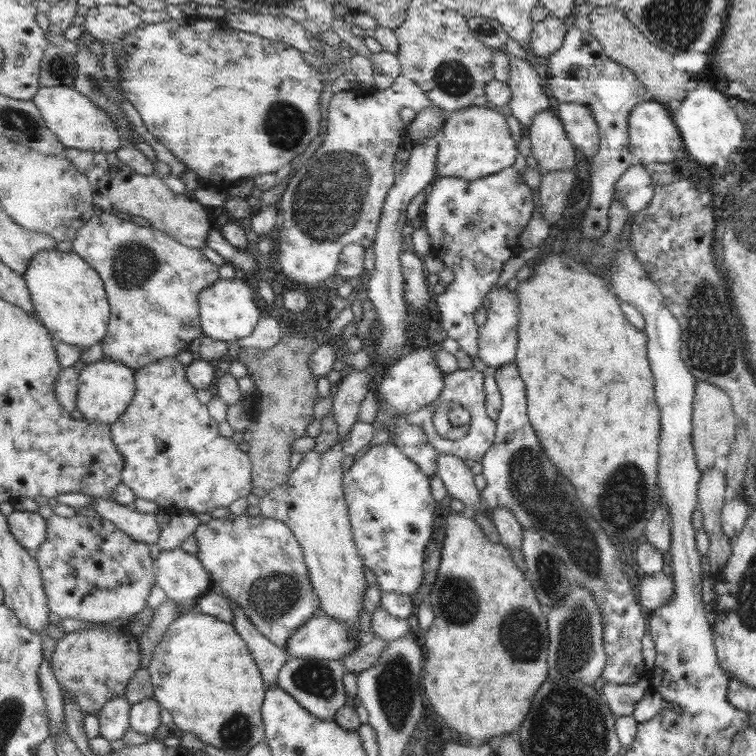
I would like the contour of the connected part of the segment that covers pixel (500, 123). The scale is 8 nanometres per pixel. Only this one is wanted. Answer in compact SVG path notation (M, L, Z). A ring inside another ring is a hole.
M469 107L447 113L441 132L437 172L441 177L477 180L510 167L516 145L509 135L505 117L487 107Z

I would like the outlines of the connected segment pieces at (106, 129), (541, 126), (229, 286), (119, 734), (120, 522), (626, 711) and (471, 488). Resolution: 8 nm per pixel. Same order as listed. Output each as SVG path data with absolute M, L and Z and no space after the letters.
M67 86L41 87L32 100L41 110L48 127L57 138L69 148L92 150L93 152L113 152L121 148L121 135L111 115L88 96Z
M542 110L533 115L527 130L530 140L530 156L537 162L537 168L542 170L569 170L575 164L574 148L567 140L565 131L559 119L549 110Z
M219 279L200 294L200 319L204 334L220 341L233 343L256 332L262 319L261 311L265 311L265 307L260 298L243 279Z
M113 698L103 707L100 717L100 736L107 740L121 740L131 726L132 704L128 698Z
M96 497L92 508L103 519L113 521L120 529L123 529L129 536L135 540L145 542L152 547L156 547L157 540L163 525L157 523L156 512L141 513L132 506L119 504L110 497Z
M644 677L630 685L606 682L600 690L600 697L615 716L627 716L632 714L635 703L649 690L648 686L648 679Z
M441 454L438 458L438 478L444 483L451 497L460 500L465 506L465 512L472 516L474 512L485 511L476 490L473 474L469 466L453 454Z

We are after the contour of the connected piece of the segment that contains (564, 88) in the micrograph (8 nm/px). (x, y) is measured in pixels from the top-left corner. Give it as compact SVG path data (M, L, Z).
M573 16L567 20L566 33L562 40L560 48L558 48L553 54L546 57L547 64L545 64L546 74L544 77L543 85L551 90L551 94L555 97L555 100L562 103L583 103L590 108L593 118L597 123L598 128L598 149L595 155L591 157L591 164L588 169L590 176L589 188L590 197L589 205L583 207L582 218L580 219L580 225L578 230L581 236L584 238L590 238L590 236L600 236L607 230L607 209L609 203L614 196L614 186L619 177L630 164L635 164L637 159L629 152L628 149L628 134L627 134L627 117L630 108L633 108L638 102L644 100L653 100L652 96L646 92L646 88L637 80L636 76L622 64L613 62L602 51L600 44L596 41L594 36L589 30L580 31L573 26Z

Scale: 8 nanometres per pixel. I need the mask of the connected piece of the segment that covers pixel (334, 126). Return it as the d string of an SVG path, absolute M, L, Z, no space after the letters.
M403 74L388 90L358 86L332 96L324 141L294 173L279 201L282 216L278 260L289 280L303 288L319 288L323 280L338 274L345 246L372 246L386 196L396 183L396 158L409 131L401 120L401 110L407 107L418 113L434 106L425 92Z

